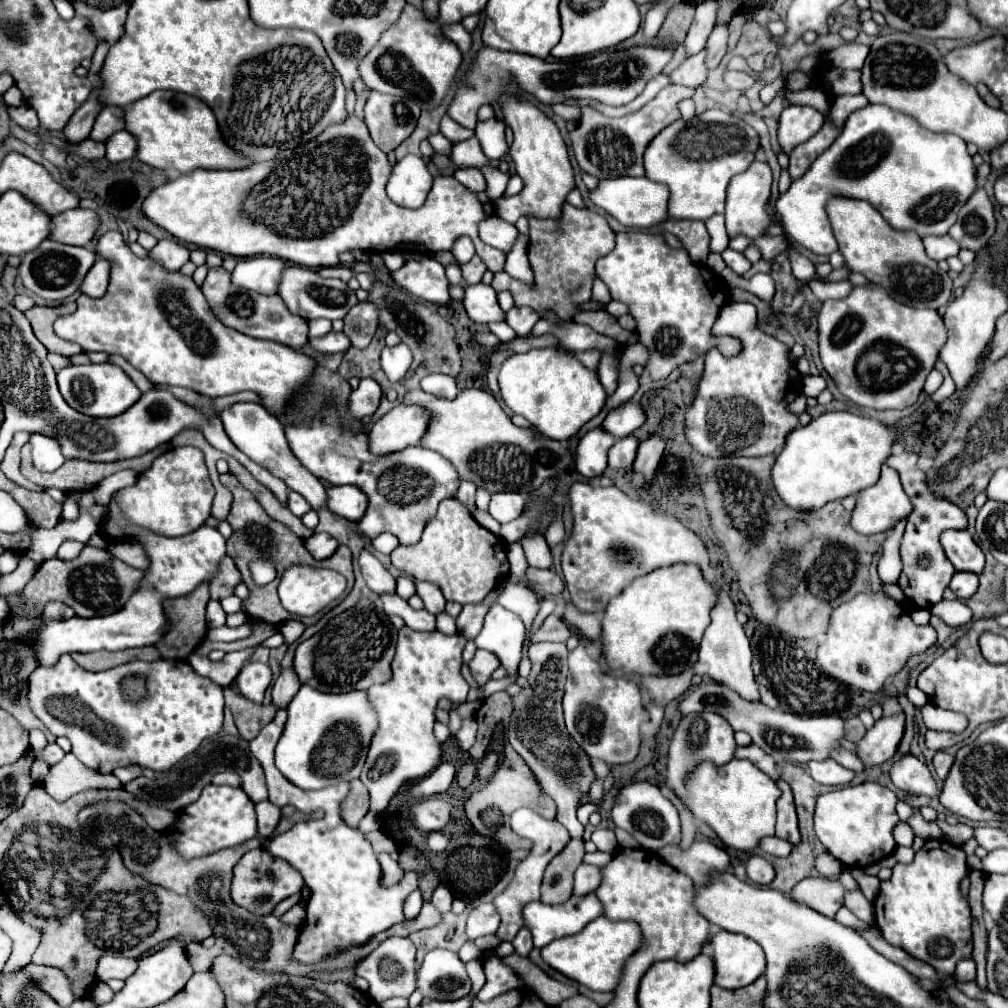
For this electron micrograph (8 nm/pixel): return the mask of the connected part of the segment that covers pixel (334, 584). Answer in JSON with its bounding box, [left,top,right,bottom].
[278,565,346,615]

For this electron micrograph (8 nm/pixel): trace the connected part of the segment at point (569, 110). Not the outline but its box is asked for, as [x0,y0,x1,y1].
[552,103,580,122]

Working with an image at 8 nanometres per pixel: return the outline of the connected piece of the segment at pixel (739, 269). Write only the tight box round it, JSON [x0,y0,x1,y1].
[722,249,752,275]

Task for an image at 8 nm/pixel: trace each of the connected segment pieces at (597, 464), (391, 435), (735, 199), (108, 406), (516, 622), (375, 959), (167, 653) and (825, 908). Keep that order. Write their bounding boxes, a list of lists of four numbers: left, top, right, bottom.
[[574,427,616,479],[370,405,432,453],[726,161,772,239],[58,363,140,417],[474,603,526,677],[354,937,416,1003],[158,585,208,659],[792,873,860,917]]

